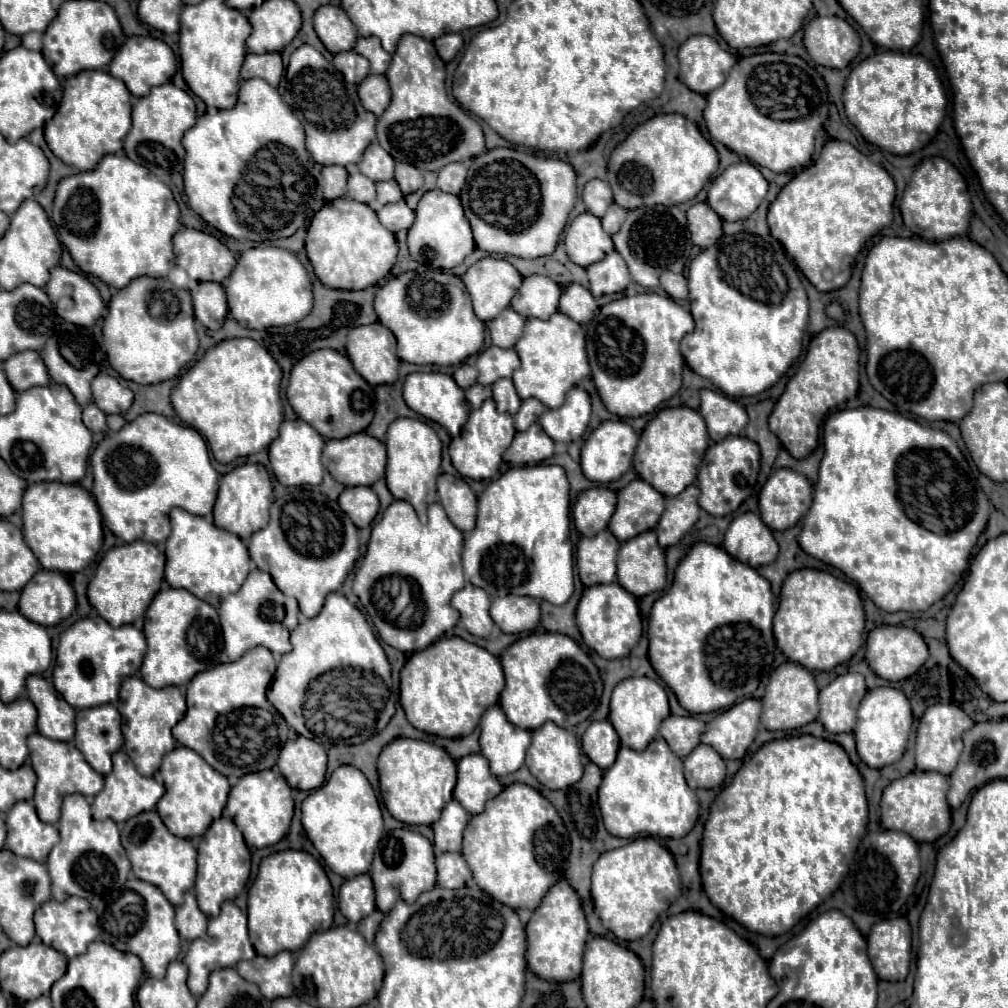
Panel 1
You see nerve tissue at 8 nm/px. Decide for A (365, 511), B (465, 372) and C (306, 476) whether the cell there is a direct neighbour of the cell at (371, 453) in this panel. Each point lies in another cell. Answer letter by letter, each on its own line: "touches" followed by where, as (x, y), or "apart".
A: touches (358, 485)
B: apart
C: touches (321, 456)

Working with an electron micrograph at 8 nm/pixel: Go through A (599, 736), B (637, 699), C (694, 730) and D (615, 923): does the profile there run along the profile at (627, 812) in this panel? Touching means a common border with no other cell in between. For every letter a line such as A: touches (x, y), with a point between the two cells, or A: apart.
A: touches (614, 761)
B: touches (642, 749)
C: touches (670, 747)
D: touches (647, 835)

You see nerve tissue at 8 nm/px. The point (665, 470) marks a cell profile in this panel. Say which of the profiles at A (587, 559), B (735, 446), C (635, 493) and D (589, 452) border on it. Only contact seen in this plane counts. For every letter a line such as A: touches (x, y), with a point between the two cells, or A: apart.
A: apart
B: touches (701, 462)
C: touches (653, 486)
D: touches (635, 451)

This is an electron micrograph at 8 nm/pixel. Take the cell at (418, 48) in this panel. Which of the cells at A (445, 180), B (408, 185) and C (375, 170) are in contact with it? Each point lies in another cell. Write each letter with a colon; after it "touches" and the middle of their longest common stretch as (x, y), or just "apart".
A: touches (452, 162)
B: touches (410, 164)
C: touches (385, 150)

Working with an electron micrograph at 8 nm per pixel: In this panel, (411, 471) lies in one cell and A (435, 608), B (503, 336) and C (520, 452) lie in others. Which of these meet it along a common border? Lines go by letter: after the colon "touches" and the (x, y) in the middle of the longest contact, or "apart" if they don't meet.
A: touches (416, 511)
B: apart
C: apart

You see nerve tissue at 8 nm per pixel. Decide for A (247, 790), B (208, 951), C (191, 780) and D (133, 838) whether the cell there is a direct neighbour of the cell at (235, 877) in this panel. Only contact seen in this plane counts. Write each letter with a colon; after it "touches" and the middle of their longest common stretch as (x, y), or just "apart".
A: touches (239, 829)
B: touches (220, 907)
C: touches (208, 827)
D: touches (196, 864)

